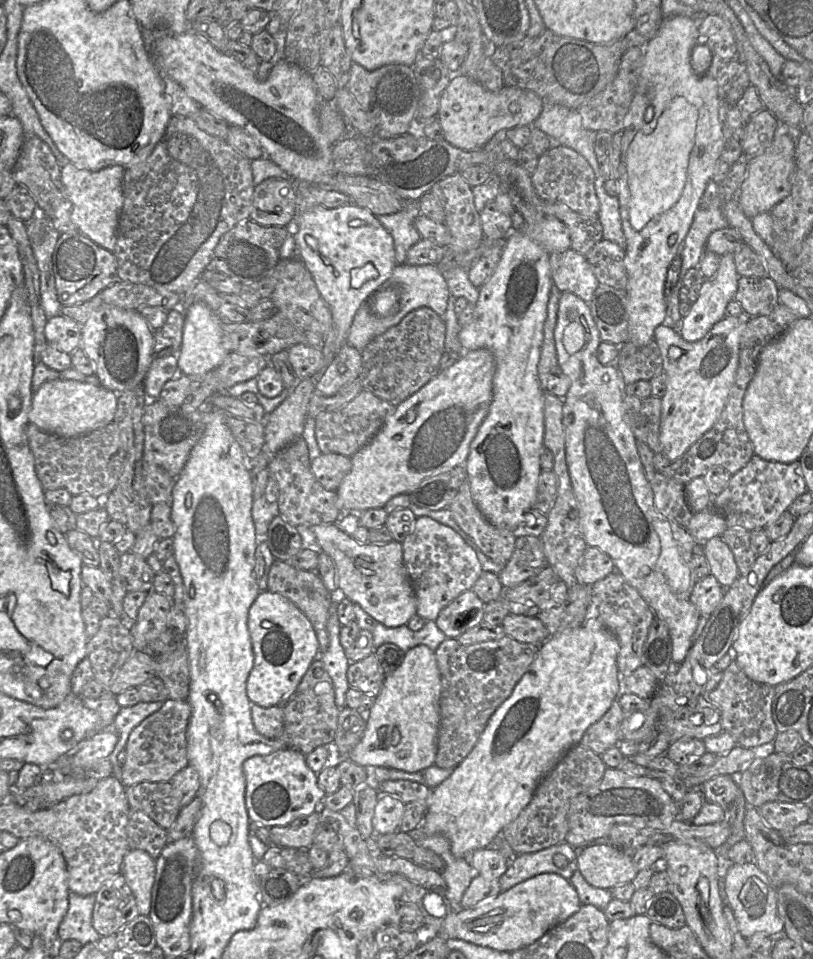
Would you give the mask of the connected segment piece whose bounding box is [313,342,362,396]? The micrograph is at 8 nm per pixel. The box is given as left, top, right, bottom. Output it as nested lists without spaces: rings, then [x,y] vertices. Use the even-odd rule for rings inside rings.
[[[349,343],[343,344],[325,371],[316,378],[316,392],[331,396],[357,379],[361,372],[361,352]]]

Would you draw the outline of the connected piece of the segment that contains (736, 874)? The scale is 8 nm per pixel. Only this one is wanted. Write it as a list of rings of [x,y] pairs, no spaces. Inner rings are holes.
[[[755,863],[732,864],[725,876],[728,905],[733,910],[741,935],[749,939],[755,933],[771,936],[784,930],[783,919],[777,909],[777,888]]]

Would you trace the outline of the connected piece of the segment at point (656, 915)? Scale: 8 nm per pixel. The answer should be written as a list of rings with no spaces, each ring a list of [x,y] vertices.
[[[671,892],[656,894],[645,913],[651,923],[661,924],[669,929],[680,929],[686,925],[682,906]]]

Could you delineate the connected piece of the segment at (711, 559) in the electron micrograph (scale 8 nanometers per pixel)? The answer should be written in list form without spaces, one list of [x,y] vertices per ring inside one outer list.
[[[713,537],[703,545],[705,556],[711,575],[713,575],[723,588],[729,588],[739,578],[739,569],[734,555],[721,537]]]

